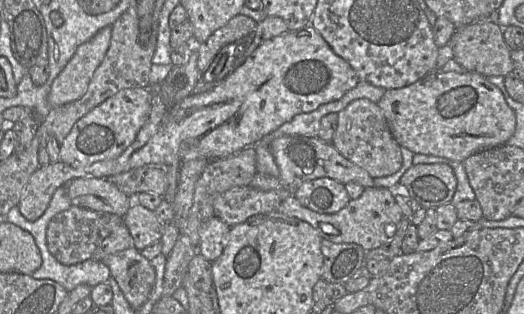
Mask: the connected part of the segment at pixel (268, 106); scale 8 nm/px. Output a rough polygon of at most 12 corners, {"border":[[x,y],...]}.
{"border":[[311,25],[261,43],[212,89],[149,120],[119,157],[40,165],[38,220],[75,178],[213,161],[359,81]]}

